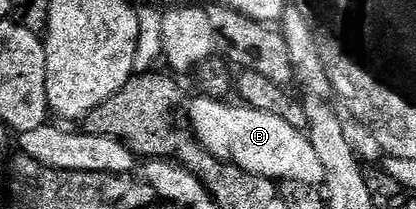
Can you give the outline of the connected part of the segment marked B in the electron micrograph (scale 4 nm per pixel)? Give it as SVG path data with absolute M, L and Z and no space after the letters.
M198 96L186 107L195 139L223 162L231 162L250 174L272 180L297 180L318 187L324 181L323 165L310 137L300 127L289 124L273 112L261 112L231 100Z

